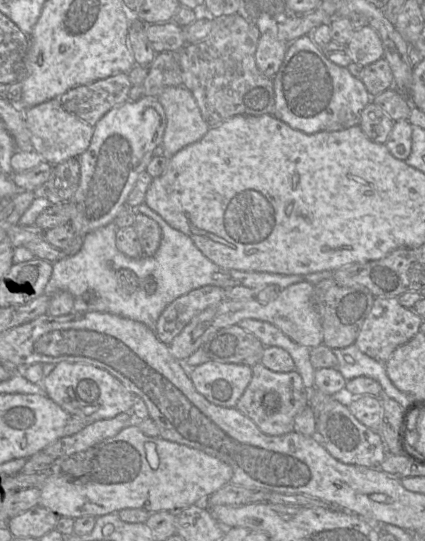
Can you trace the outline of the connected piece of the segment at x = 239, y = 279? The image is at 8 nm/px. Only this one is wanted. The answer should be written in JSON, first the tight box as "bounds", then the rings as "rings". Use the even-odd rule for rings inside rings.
{"bounds":[44,202,334,332],"rings":[[[145,202],[136,209],[153,219],[162,230],[162,239],[156,253],[152,256],[130,258],[116,247],[114,221],[87,233],[80,251],[52,263],[52,273],[45,286],[44,294],[51,295],[57,291],[66,291],[74,297],[72,312],[98,311],[106,312],[147,325],[155,332],[157,320],[164,309],[175,299],[206,285],[215,285],[224,290],[236,286],[245,286],[262,290],[268,285],[284,289],[299,282],[316,285],[322,280],[333,278],[334,271],[321,271],[305,275],[282,275],[267,272],[246,272],[226,269],[209,260],[195,245],[193,240],[181,231],[171,227],[159,214],[150,209]],[[121,269],[133,271],[138,277],[138,288],[131,295],[126,295],[117,282],[117,272]]]}

